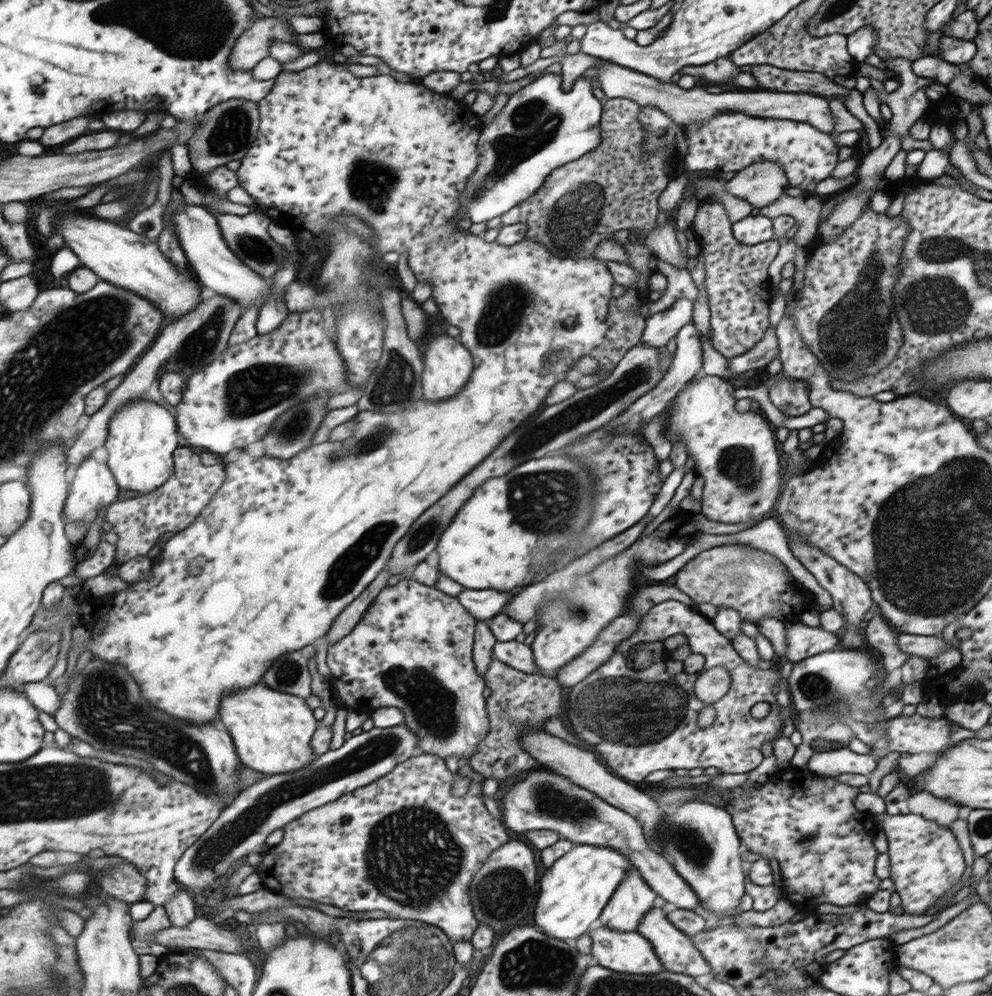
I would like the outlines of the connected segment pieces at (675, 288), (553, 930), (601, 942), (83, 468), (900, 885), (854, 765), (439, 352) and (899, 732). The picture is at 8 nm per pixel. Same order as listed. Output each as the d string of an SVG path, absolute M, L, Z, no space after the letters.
M653 258L649 265L666 277L666 287L660 298L649 302L649 306L641 306L641 316L648 318L651 314L663 311L677 299L685 298L691 300L692 303L695 302L697 287L687 269L677 269L657 258Z
M573 844L568 853L541 876L533 910L534 924L549 937L564 941L577 939L583 932L587 933L593 920L600 918L601 910L604 910L629 870L636 870L636 866L628 860L628 856L620 855L613 847Z
M598 927L588 934L590 954L597 965L627 974L657 974L663 971L661 960L644 935L635 932L617 932Z
M89 456L81 462L72 480L65 505L65 521L79 522L87 529L93 526L98 513L112 505L121 490L108 462Z
M883 812L878 817L878 824L888 842L889 877L894 890L901 900L902 914L921 916L929 906L933 906L939 896L953 888L965 868L963 854L957 846L957 840L949 828L937 828L933 820L925 819L918 814L889 815Z
M839 746L830 751L813 753L807 764L807 770L821 777L839 776L839 774L855 773L867 775L875 768L877 760L873 754L860 755Z
M441 332L431 340L427 340L421 365L423 365L421 374L423 399L437 402L437 400L445 400L445 398L457 394L465 386L465 382L469 380L473 370L473 359L471 359L471 353L464 348L457 338Z
M916 713L888 721L887 747L889 751L917 754L937 752L947 746L950 738L949 720L922 718Z

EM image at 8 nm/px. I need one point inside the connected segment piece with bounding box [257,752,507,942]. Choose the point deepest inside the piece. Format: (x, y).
(403, 844)

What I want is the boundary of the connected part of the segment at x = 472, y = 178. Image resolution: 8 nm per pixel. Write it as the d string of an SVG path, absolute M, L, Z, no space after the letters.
M540 72L535 75L531 84L523 86L507 99L507 104L498 111L491 122L484 126L484 129L480 130L477 141L479 165L475 173L469 175L469 181L465 181L465 189L459 193L459 199L457 199L459 204L457 212L462 213L462 218L475 224L491 220L495 216L500 217L509 208L517 206L519 202L535 194L541 188L543 180L555 168L582 158L585 152L598 146L601 142L600 117L603 115L603 107L599 104L599 99L592 96L588 76L589 73L583 73L569 90L562 90L561 74Z

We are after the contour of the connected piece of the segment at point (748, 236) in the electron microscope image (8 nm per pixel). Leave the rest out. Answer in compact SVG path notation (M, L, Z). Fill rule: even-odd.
M751 214L732 223L735 238L741 244L754 245L761 242L772 241L772 219L759 214Z

